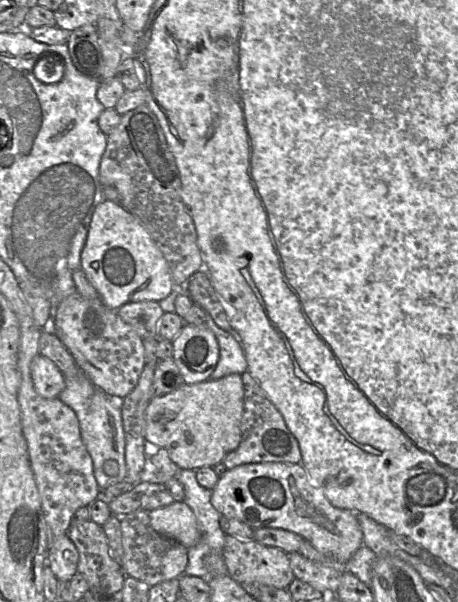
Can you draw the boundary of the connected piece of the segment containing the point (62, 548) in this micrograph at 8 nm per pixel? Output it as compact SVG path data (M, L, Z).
M67 534L59 536L48 549L47 565L57 580L70 582L77 573L78 559L78 551Z

